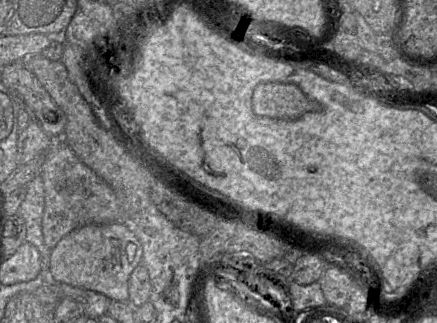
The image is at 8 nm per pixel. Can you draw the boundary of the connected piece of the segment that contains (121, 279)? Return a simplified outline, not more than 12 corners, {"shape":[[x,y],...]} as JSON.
{"shape":[[86,224],[51,250],[49,279],[129,301],[142,245]]}

